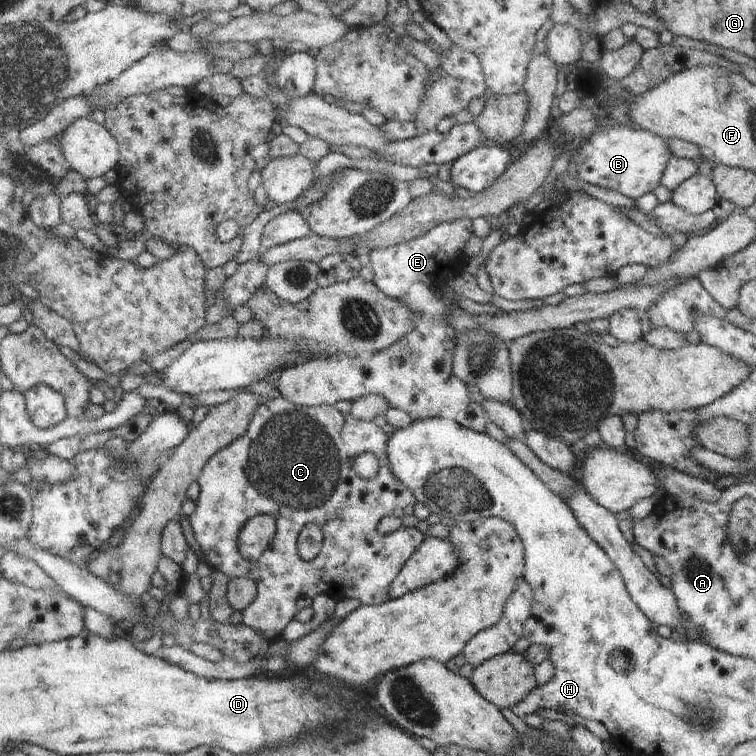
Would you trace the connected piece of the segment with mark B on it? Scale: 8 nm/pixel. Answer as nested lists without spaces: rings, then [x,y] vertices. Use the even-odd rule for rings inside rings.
[[[611,123],[609,129],[597,130],[595,134],[582,142],[580,148],[571,155],[568,163],[575,165],[578,178],[587,183],[588,186],[594,184],[600,188],[609,188],[623,194],[623,196],[627,196],[627,198],[635,200],[639,196],[655,190],[655,187],[659,185],[661,176],[663,176],[667,160],[671,157],[671,152],[667,150],[667,144],[665,144],[663,138],[625,125],[613,127]]]

